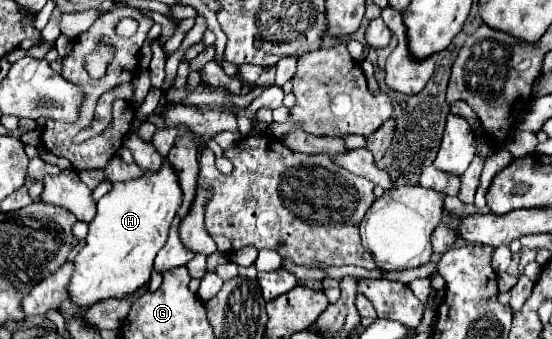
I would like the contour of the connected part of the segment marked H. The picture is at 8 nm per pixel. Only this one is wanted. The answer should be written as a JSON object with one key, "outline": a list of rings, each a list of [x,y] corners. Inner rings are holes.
{"outline":[[[169,163],[161,171],[145,171],[141,179],[113,183],[113,189],[97,201],[97,215],[89,223],[85,247],[73,259],[73,275],[67,285],[69,301],[89,309],[105,299],[123,299],[145,285],[157,251],[165,245],[169,225],[181,205],[181,187]]]}

